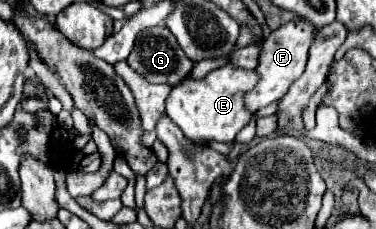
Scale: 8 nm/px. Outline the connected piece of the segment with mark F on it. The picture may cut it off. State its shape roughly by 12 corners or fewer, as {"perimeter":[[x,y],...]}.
{"perimeter":[[304,18],[270,32],[246,94],[256,112],[302,76],[316,28]]}

